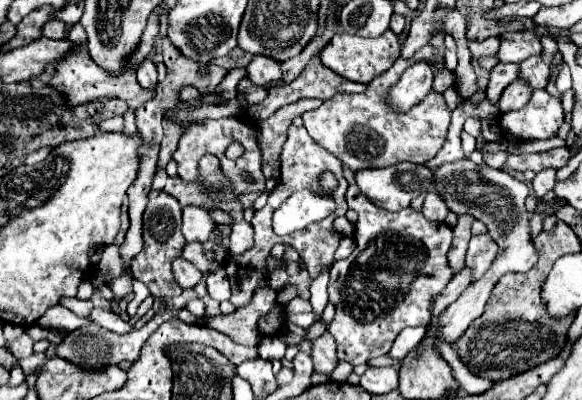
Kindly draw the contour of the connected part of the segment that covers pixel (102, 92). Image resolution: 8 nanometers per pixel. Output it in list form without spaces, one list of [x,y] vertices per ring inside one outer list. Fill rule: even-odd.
[[[81,42],[81,52],[73,52],[73,56],[69,56],[69,60],[61,60],[61,64],[57,64],[57,72],[55,76],[51,78],[49,82],[59,94],[63,94],[65,102],[67,102],[67,108],[73,108],[73,106],[79,106],[87,100],[93,100],[97,96],[117,96],[121,100],[125,100],[130,109],[136,110],[150,100],[155,95],[154,91],[144,90],[139,84],[137,84],[136,70],[131,70],[113,78],[109,74],[105,74],[105,70],[101,70],[93,60],[91,56],[87,54],[87,48],[85,48],[85,42]]]

